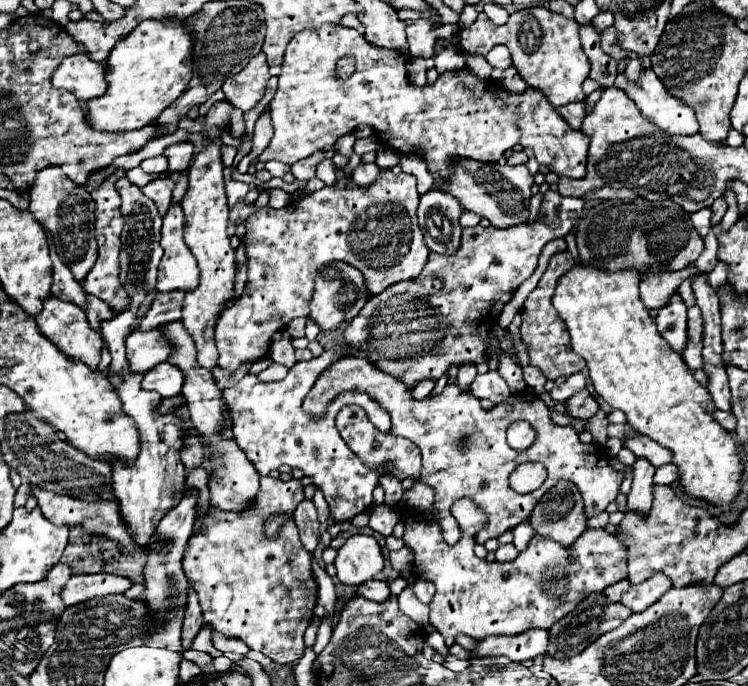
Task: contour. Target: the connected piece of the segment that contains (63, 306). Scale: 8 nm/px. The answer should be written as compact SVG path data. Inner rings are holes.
M55 296L47 298L47 302L43 302L43 310L41 314L35 316L35 322L39 326L39 330L53 342L57 344L67 356L75 358L75 360L81 360L85 362L89 368L97 368L99 360L101 360L101 348L103 348L103 340L101 340L101 334L95 332L89 322L87 322L87 316L85 312L75 306L73 302L63 302ZM41 316L41 320L39 320Z

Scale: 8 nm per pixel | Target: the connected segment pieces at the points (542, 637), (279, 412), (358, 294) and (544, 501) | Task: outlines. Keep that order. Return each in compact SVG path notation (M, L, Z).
M527 630L527 634L517 636L489 636L481 640L471 654L473 656L507 656L515 662L525 662L547 652L549 632L547 630Z
M333 348L333 350L325 350L317 358L297 362L281 382L263 384L257 380L257 376L247 374L235 386L223 390L223 400L229 406L229 414L233 420L235 440L239 448L247 454L247 458L255 464L257 472L261 476L267 476L271 470L277 470L283 464L303 470L303 474L311 478L311 482L319 490L323 490L335 520L351 520L355 514L369 510L373 504L371 492L379 484L379 478L387 474L385 470L371 470L359 458L355 458L335 428L335 416L341 410L341 406L357 404L367 412L369 420L379 430L389 430L391 426L389 414L367 394L361 394L361 392L341 394L329 406L327 414L317 420L313 420L309 414L301 410L301 402L311 390L311 386L315 384L317 376L327 368L327 364L335 362L335 358L341 358L349 352L351 350Z
M331 262L323 266L315 278L315 292L311 300L311 318L323 328L333 330L341 322L349 322L367 302L367 288L363 282L363 274L345 262Z
M573 482L555 484L537 502L529 524L543 536L559 542L561 546L571 546L571 542L587 528L587 516L583 514L583 500Z

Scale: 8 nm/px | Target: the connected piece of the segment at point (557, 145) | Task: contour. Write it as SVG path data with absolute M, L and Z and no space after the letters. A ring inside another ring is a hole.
M325 24L317 30L303 30L291 38L285 50L279 86L269 102L269 116L273 122L273 138L269 146L259 154L259 162L279 160L283 164L295 164L301 158L313 156L319 150L327 150L333 142L353 132L353 128L367 124L375 130L381 144L403 154L419 154L427 162L433 176L447 178L449 162L453 158L475 158L481 162L497 162L505 150L513 146L531 148L539 164L545 164L551 172L569 178L585 176L585 160L589 138L581 130L573 130L559 112L551 106L541 90L527 88L523 94L503 90L491 80L479 80L469 68L451 70L439 74L433 84L415 86L407 80L407 72L401 66L399 50L383 50L371 46L363 34L355 28L343 28L337 24ZM343 56L355 58L355 72L351 78L339 78L335 74L337 60Z

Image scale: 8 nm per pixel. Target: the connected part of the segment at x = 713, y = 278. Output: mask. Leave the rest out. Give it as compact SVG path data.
M719 260L719 262L717 262L717 266L715 266L715 270L707 274L707 280L709 280L709 284L717 290L717 288L727 280L727 264Z

